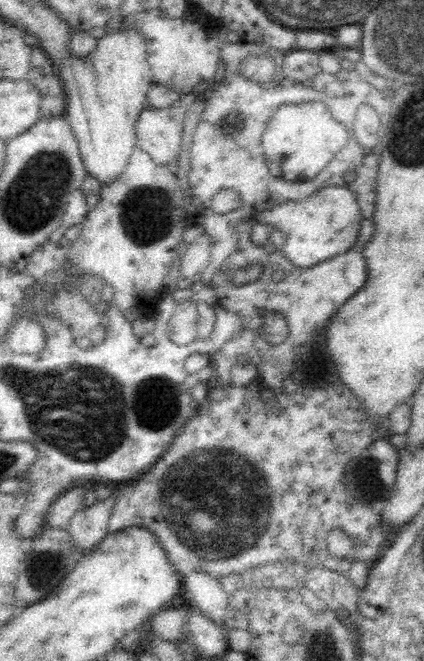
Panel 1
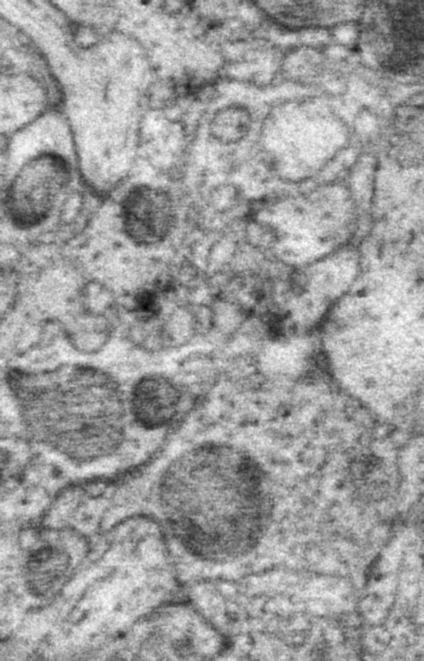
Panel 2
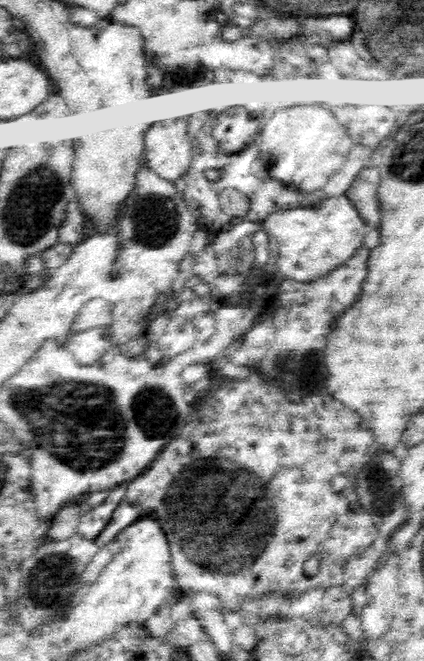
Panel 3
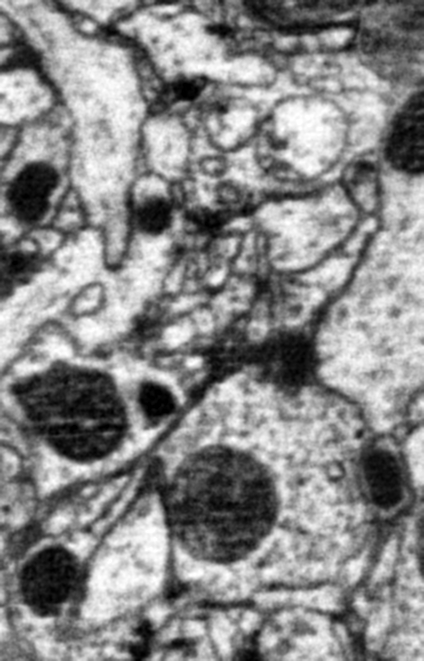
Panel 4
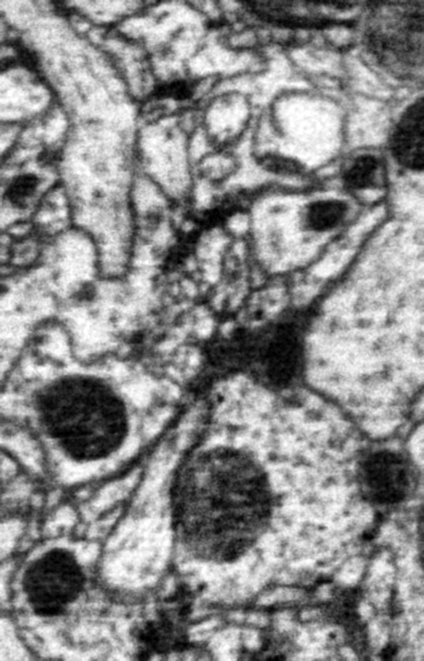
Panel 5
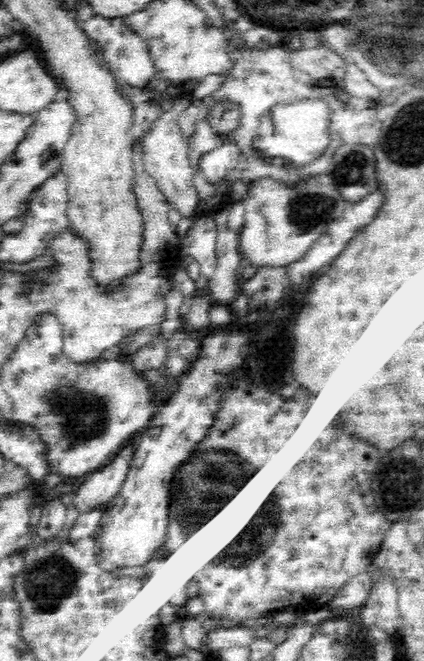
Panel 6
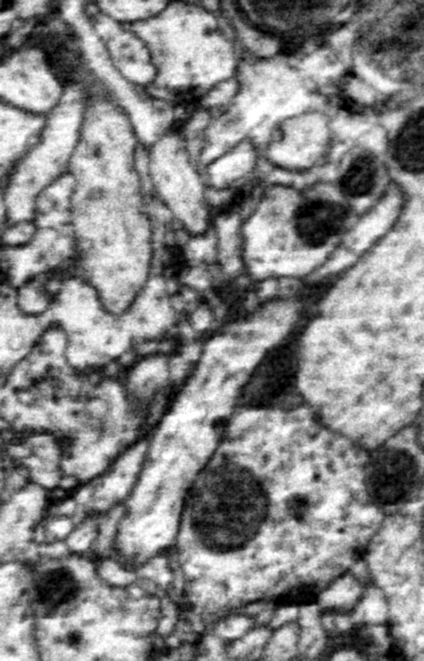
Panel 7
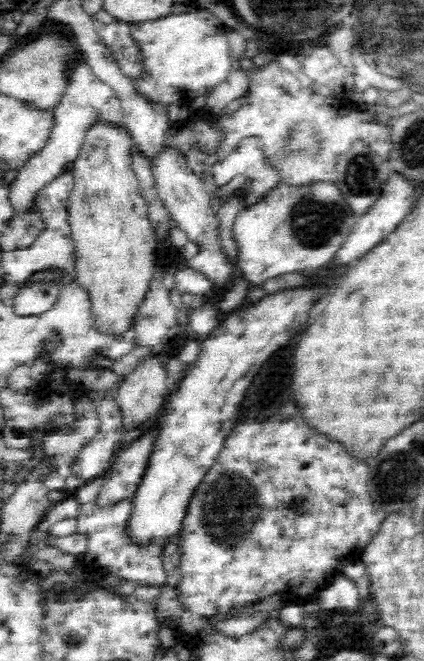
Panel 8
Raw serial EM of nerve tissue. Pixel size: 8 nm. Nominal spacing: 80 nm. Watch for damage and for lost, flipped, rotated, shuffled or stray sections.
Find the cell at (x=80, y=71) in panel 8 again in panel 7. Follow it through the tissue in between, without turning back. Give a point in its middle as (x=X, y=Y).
(x=48, y=160)

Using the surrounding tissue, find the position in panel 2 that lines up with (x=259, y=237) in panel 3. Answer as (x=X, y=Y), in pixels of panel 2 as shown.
(x=253, y=228)

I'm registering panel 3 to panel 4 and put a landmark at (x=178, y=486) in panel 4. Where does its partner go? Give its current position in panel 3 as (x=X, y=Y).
(x=177, y=496)

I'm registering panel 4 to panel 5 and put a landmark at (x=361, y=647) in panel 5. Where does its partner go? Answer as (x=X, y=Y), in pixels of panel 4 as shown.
(x=360, y=654)

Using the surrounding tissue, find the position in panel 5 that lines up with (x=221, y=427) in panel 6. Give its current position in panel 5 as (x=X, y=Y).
(x=225, y=431)

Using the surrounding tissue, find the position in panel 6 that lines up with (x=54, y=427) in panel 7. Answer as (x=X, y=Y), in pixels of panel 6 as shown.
(x=49, y=422)

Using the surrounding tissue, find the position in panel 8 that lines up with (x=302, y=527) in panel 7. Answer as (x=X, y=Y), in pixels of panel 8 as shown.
(x=302, y=527)

